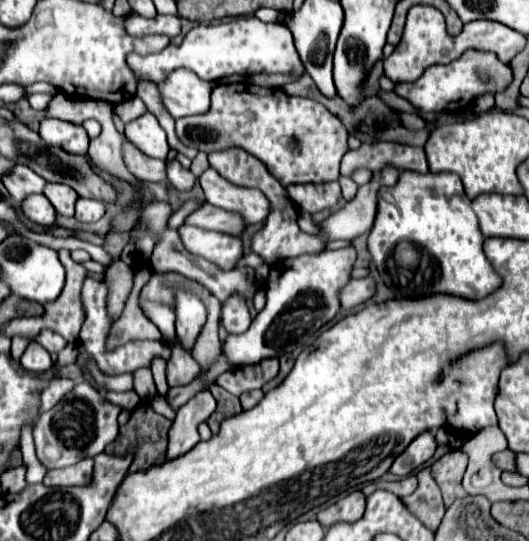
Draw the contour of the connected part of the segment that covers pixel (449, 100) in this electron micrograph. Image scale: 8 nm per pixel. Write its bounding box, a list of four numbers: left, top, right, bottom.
[394,48,512,112]

